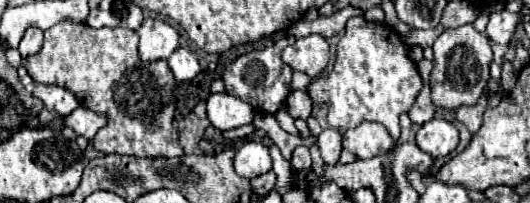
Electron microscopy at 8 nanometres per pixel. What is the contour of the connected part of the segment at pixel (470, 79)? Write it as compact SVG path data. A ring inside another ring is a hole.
M472 25L446 29L434 43L434 69L430 75L432 99L436 107L456 109L460 105L474 105L484 91L490 77L488 65L492 61L492 49L488 37L478 33Z

